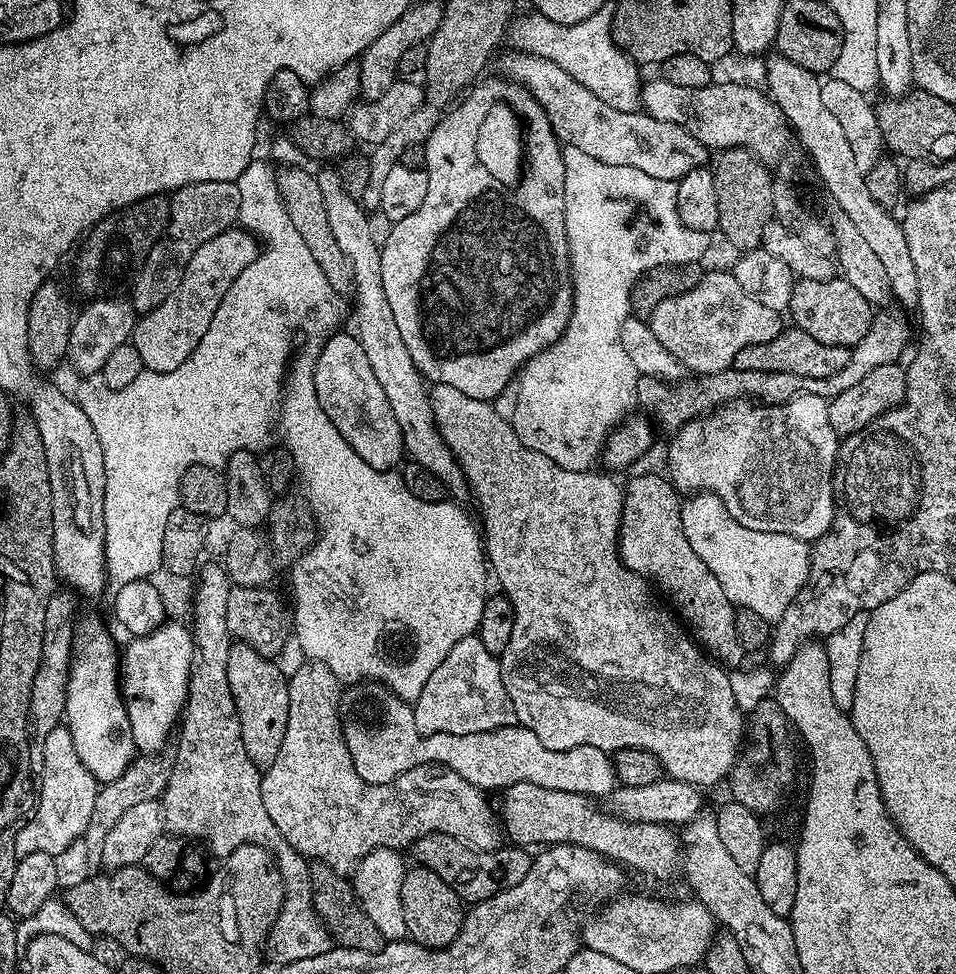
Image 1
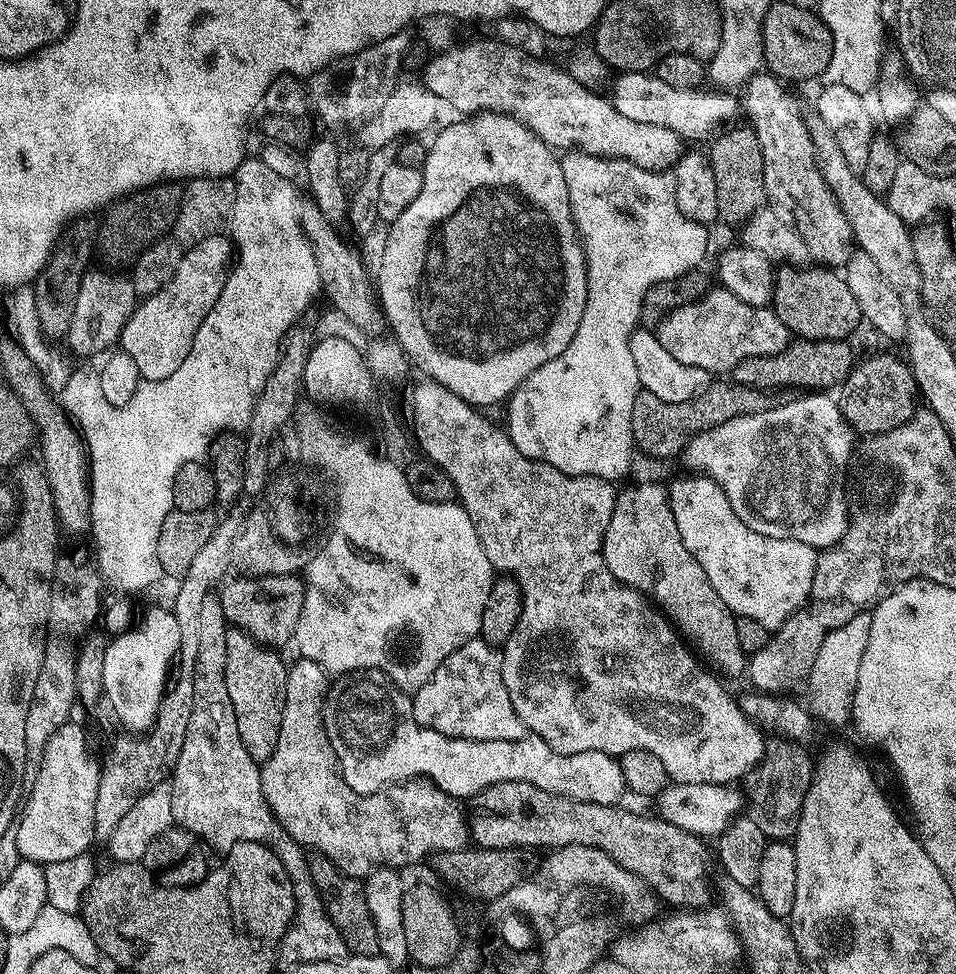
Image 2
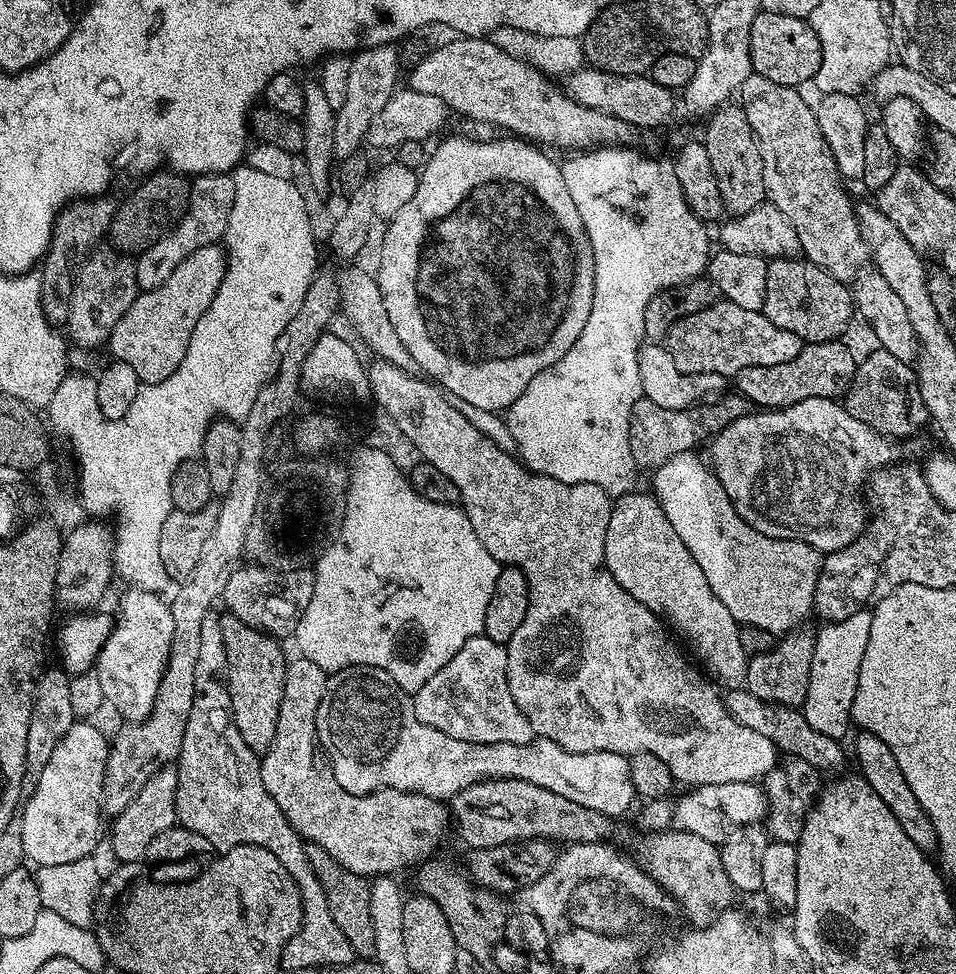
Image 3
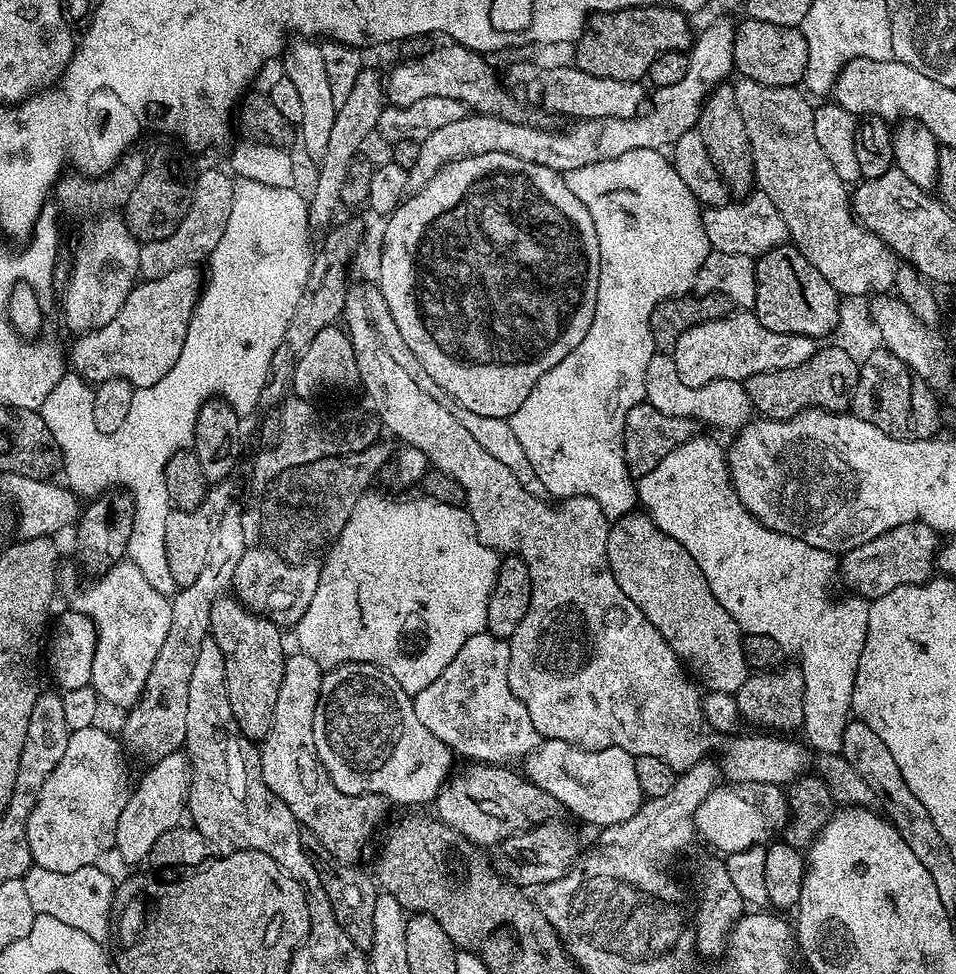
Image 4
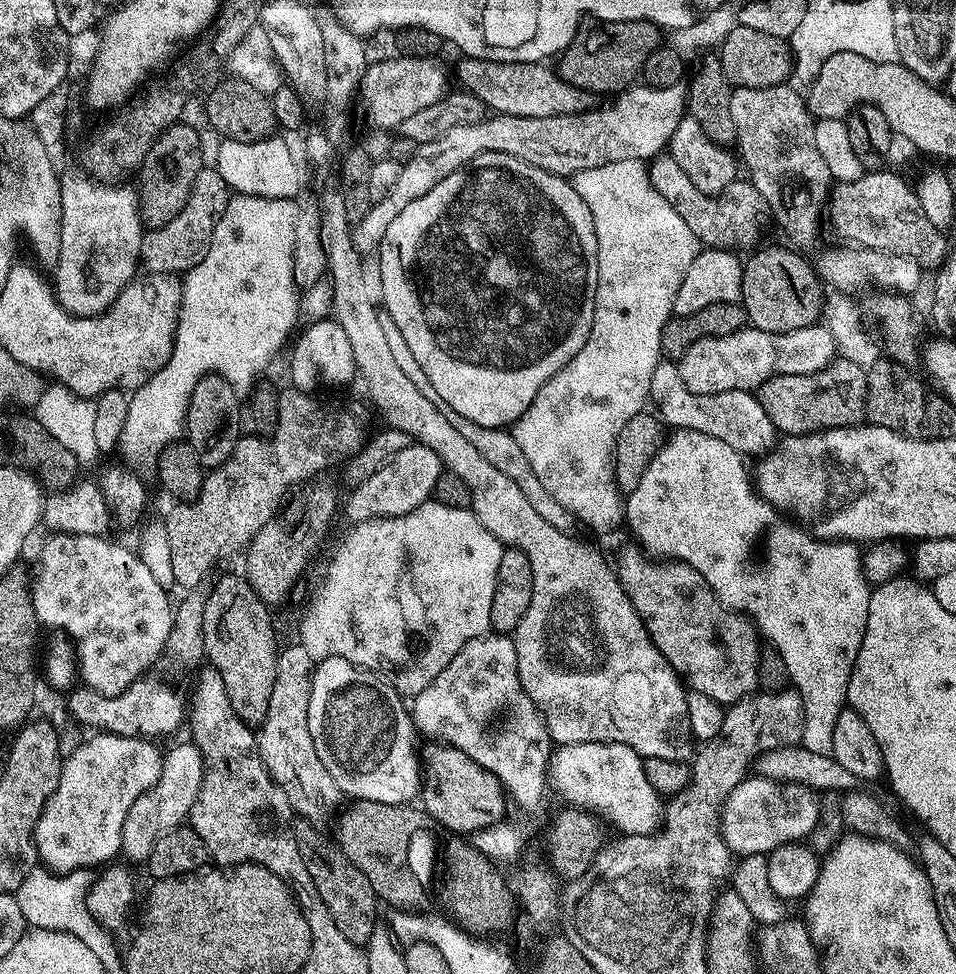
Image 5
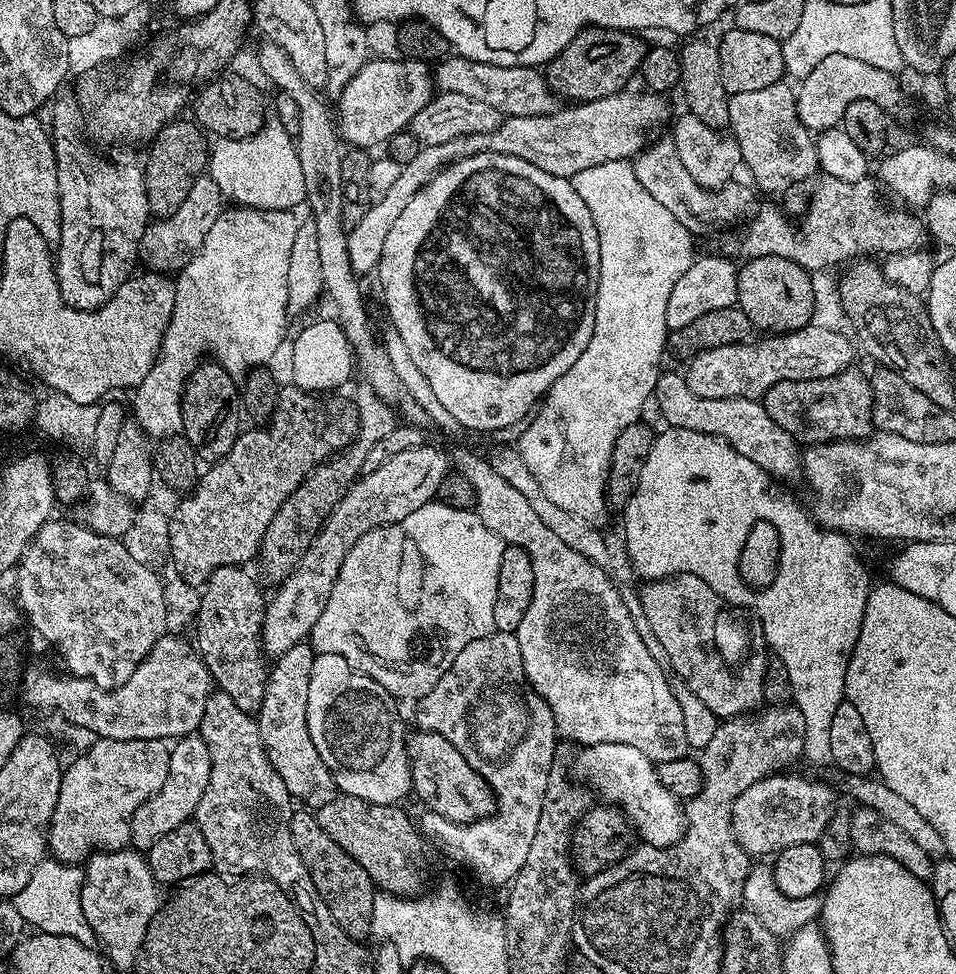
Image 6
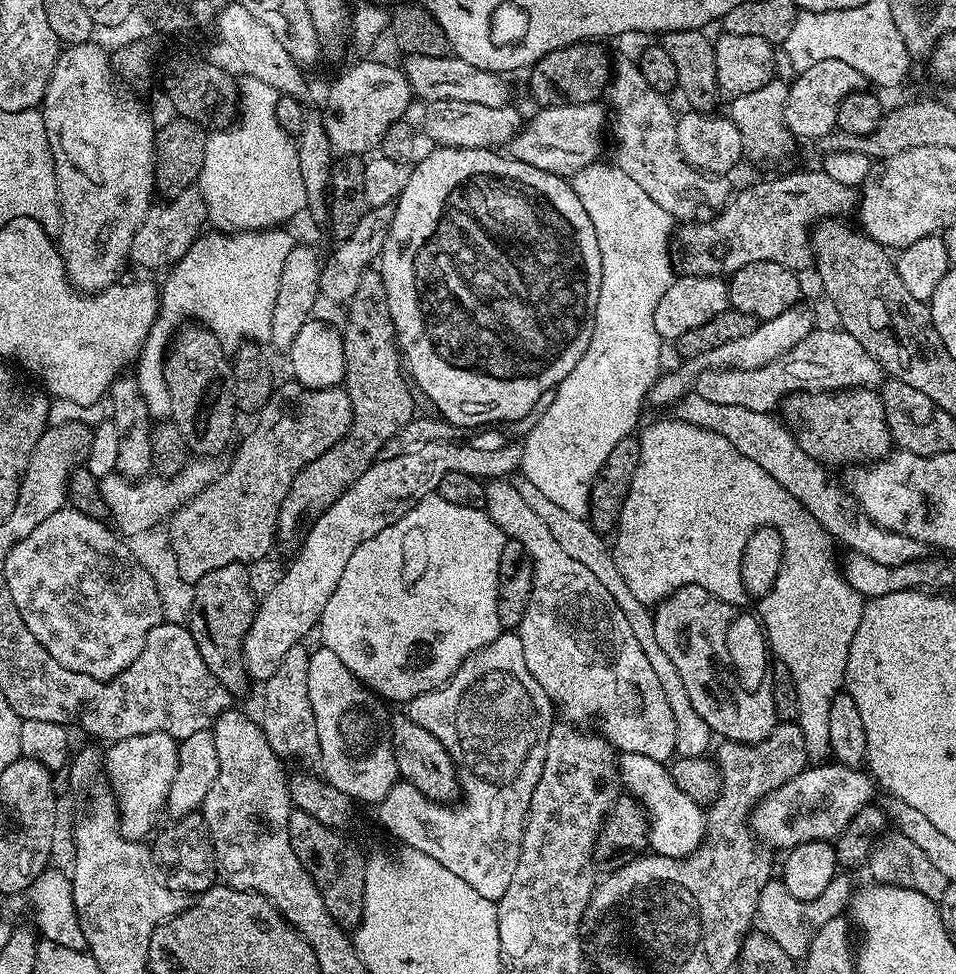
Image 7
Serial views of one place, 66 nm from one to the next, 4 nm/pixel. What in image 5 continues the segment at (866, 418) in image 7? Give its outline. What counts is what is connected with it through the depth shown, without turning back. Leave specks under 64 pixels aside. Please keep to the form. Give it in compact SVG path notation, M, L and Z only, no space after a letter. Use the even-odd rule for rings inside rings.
M833 358L817 372L772 376L755 389L754 395L777 433L801 436L825 428L859 425L865 419L867 385L868 377L863 367L843 358Z

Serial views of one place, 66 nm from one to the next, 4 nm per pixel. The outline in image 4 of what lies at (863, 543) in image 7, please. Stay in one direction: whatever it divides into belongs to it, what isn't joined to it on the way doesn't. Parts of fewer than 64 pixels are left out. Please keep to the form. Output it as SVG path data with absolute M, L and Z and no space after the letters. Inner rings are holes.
M655 353L647 366L645 401L666 417L686 417L699 423L710 424L720 430L737 432L751 423L754 409L746 394L743 381L712 379L702 387L688 387L679 378L669 353Z

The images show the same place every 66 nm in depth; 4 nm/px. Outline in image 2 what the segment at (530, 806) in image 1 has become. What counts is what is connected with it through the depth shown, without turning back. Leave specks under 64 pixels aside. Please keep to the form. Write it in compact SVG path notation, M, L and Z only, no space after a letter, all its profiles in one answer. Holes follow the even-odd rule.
M498 782L494 786L490 786L486 790L482 790L478 795L471 797L472 812L470 808L470 836L479 847L482 848L515 848L517 850L537 850L536 848L544 848L543 850L555 850L565 848L573 844L574 846L590 846L602 850L609 858L612 859L613 865L620 868L624 872L633 872L637 880L643 880L653 893L661 901L664 900L668 904L672 904L675 900L681 900L681 905L684 906L704 906L709 903L708 900L708 880L704 875L707 874L708 868L708 852L704 849L705 841L699 836L695 836L693 832L686 830L678 830L678 826L674 826L670 822L661 820L659 815L651 814L652 816L639 816L636 812L631 812L625 806L617 806L615 804L595 804L594 802L578 802L571 800L565 796L558 794L550 794L546 790L538 790L538 786L530 786L530 782Z

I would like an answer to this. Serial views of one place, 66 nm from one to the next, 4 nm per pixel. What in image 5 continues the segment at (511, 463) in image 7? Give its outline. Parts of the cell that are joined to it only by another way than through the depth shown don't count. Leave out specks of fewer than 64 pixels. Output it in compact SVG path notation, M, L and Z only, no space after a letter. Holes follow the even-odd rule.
M411 442L405 449L399 450L398 454L394 454L376 474L371 474L368 480L351 489L348 508L356 515L357 521L401 516L429 503L434 482L438 482L441 471L440 456L434 454L430 446Z

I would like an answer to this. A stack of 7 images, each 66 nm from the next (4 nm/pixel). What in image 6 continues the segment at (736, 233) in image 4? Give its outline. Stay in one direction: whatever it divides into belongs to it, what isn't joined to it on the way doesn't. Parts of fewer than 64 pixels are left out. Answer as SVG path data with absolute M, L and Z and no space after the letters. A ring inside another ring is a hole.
M664 138L657 144L649 143L644 151L635 157L634 167L638 180L650 196L660 206L666 206L666 210L670 210L670 214L674 214L674 218L678 218L678 222L682 222L682 226L686 226L690 233L699 234L703 228L724 228L735 220L743 221L753 207L753 189L748 189L739 182L724 184L711 190L698 186L698 182L694 182L690 174L686 174L686 166L682 166L671 138Z

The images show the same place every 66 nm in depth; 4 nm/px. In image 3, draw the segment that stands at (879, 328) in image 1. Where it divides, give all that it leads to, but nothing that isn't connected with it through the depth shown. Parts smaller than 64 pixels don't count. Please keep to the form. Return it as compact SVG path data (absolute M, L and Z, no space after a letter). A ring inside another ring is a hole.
M732 394L729 400L717 399L715 402L700 402L695 407L686 409L667 409L657 403L641 398L634 403L630 414L630 450L641 469L655 470L662 467L667 460L678 454L693 451L697 446L711 441L732 420L747 416L754 405L747 397Z

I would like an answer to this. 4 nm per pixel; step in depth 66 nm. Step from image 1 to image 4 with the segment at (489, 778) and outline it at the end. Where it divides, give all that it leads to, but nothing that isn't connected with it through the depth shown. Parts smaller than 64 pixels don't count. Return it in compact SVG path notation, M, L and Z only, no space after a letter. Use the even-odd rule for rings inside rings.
M339 664L325 671L318 706L314 710L314 746L321 766L327 770L329 778L334 786L338 786L338 790L342 790L342 794L383 796L393 805L431 805L453 771L452 749L434 738L434 734L430 734L430 730L418 722L409 693L396 687L385 673L372 664ZM544 740L529 756L524 757L522 772L532 783L546 790L546 794L558 798L561 809L568 811L569 808L578 819L585 820L588 824L596 824L595 826L626 822L642 803L636 757L621 748L603 748L596 752L593 748L578 748L575 744L567 744L561 740Z

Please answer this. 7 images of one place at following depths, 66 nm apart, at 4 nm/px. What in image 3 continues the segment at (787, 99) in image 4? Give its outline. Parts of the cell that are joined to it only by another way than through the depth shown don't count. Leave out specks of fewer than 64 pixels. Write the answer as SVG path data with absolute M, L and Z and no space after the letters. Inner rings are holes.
M751 74L738 91L738 104L744 109L762 150L762 178L767 203L778 206L778 210L786 214L790 226L794 226L794 234L798 234L803 259L817 264L835 280L848 282L869 263L870 249L860 233L856 211L850 204L848 208L848 196L840 189L841 181L838 179L832 155L828 153L828 147L824 145L824 139L818 130L813 105L807 104L798 93L796 88L787 88L778 82L770 82L770 78L765 76Z

